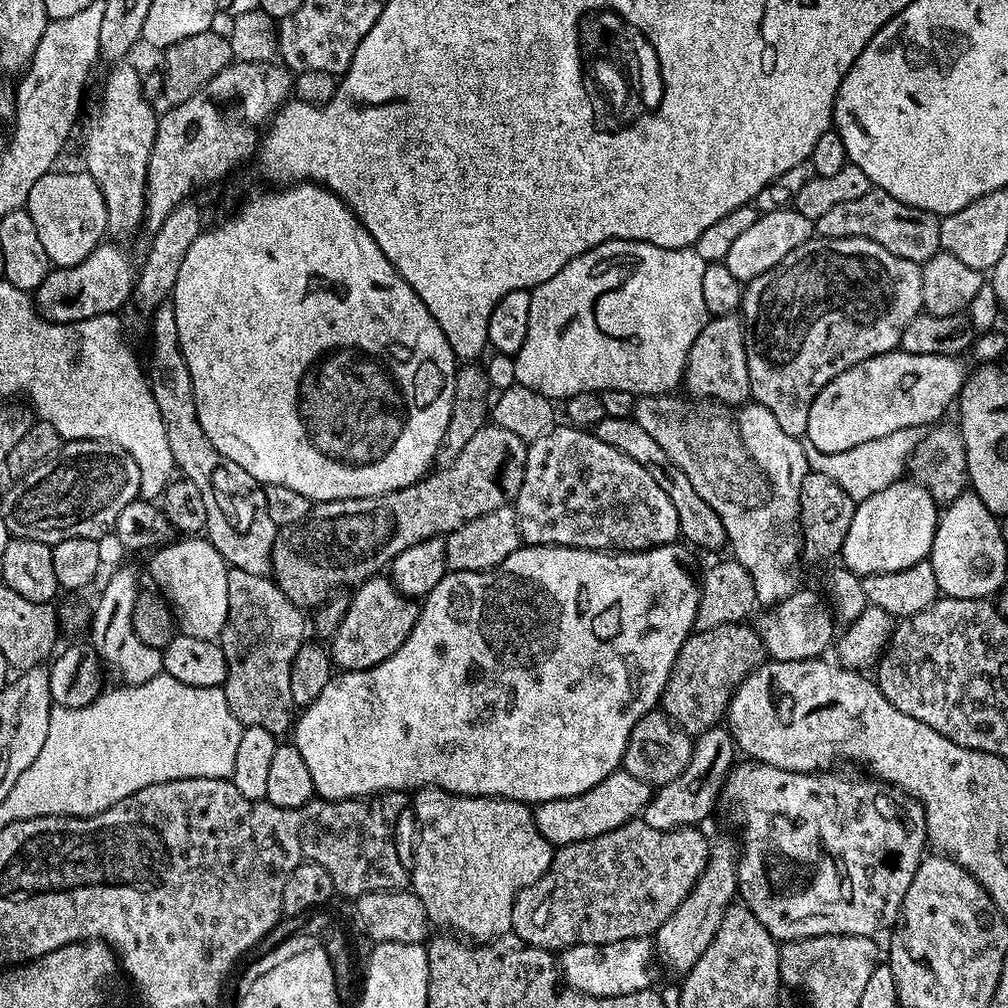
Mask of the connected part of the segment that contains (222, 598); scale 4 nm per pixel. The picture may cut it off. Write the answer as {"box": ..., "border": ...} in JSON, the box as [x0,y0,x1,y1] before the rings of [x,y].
{"box":[148,538,229,640],"border":[[[178,538],[169,542],[151,553],[152,561],[148,564],[148,572],[160,595],[168,601],[172,615],[175,617],[175,627],[181,633],[190,638],[202,638],[203,640],[216,640],[219,637],[222,626],[226,626],[226,610],[228,599],[226,598],[226,578],[229,565],[218,554],[216,547],[206,538]]]}

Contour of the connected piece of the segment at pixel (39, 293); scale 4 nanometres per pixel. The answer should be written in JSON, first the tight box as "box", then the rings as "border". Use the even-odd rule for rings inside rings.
{"box":[34,242,137,324],"border":[[[101,242],[87,258],[72,267],[55,267],[34,293],[40,316],[59,324],[85,321],[86,318],[113,315],[121,311],[131,296],[137,269],[129,256],[114,242]]]}

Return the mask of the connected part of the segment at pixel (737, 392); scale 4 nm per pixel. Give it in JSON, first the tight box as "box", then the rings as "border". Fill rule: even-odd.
{"box":[683,315,752,406],"border":[[[739,315],[714,316],[704,325],[702,334],[698,334],[694,346],[690,346],[683,383],[688,384],[687,391],[696,398],[715,400],[725,406],[749,403],[752,387],[746,366],[744,322]]]}

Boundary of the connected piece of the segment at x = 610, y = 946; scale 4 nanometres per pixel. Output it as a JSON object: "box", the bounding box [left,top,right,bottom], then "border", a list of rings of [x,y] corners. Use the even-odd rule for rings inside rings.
{"box":[558,938,654,996],"border":[[[630,938],[605,944],[576,944],[559,953],[558,967],[564,983],[591,996],[634,994],[649,987],[654,968],[654,944],[648,938]]]}

